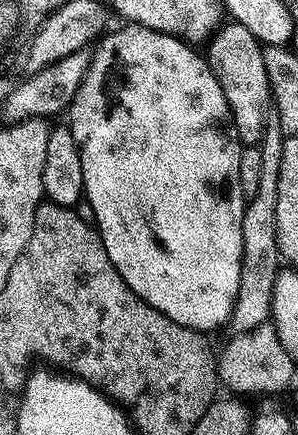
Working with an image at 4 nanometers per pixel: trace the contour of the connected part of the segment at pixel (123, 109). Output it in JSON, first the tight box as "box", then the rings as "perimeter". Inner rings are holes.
{"box":[67,23,246,331],"perimeter":[[[125,23],[122,29],[100,38],[101,46],[91,53],[87,71],[83,75],[83,83],[79,91],[75,91],[75,99],[67,110],[67,127],[72,130],[75,143],[81,148],[83,163],[84,200],[89,200],[89,209],[93,212],[92,220],[101,234],[101,242],[107,251],[107,259],[115,263],[115,271],[123,275],[127,287],[139,295],[155,311],[167,315],[167,319],[175,319],[183,327],[210,331],[224,326],[232,315],[236,295],[240,285],[240,265],[243,259],[243,215],[246,207],[246,195],[239,183],[239,155],[243,148],[233,126],[233,116],[227,107],[227,99],[223,95],[223,87],[219,87],[219,79],[215,79],[209,70],[209,62],[204,56],[196,53],[192,44],[171,33],[160,33],[145,26]]]}

